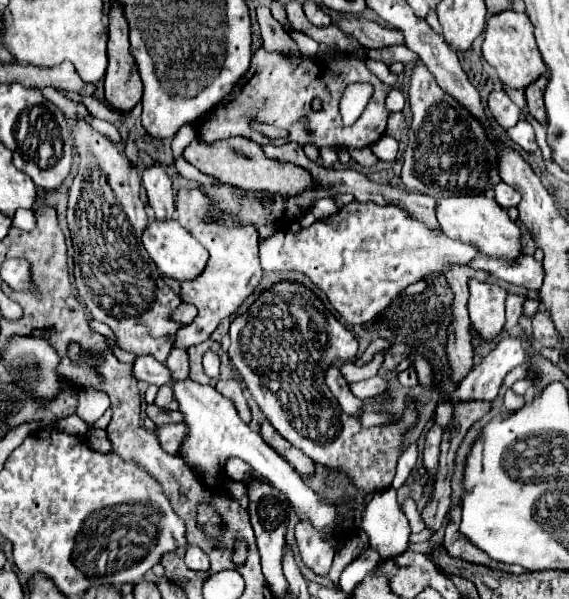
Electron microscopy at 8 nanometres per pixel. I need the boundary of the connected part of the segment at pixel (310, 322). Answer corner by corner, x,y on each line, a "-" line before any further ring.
274,282
258,300
230,324
230,360
244,378
268,422
314,462
344,470
366,492
392,484
402,432
416,422
414,406
396,426
362,428
358,416
346,416
324,382
326,370
356,358
358,342
300,282

